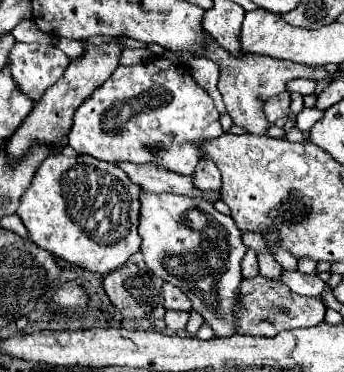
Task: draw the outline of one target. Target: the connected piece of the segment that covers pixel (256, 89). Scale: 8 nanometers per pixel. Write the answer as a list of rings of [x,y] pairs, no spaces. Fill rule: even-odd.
[[[210,41],[210,51],[214,51],[214,61],[220,65],[220,83],[218,89],[222,93],[226,103],[226,113],[232,117],[232,121],[242,127],[246,133],[252,135],[266,135],[270,123],[264,115],[264,103],[272,95],[278,95],[284,91],[284,85],[290,79],[304,77],[304,79],[326,79],[328,71],[322,67],[306,67],[306,65],[294,65],[290,61],[266,57],[266,55],[244,55],[240,59],[228,55],[226,49],[222,49],[216,41]]]

